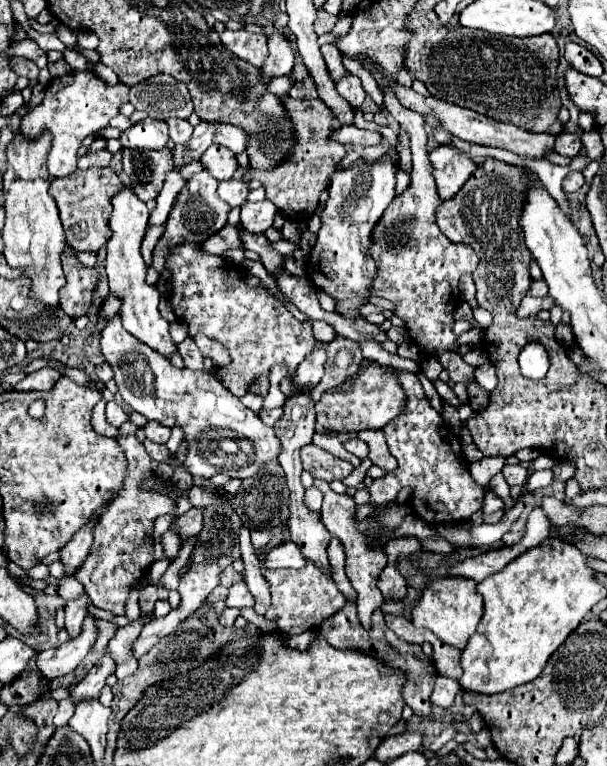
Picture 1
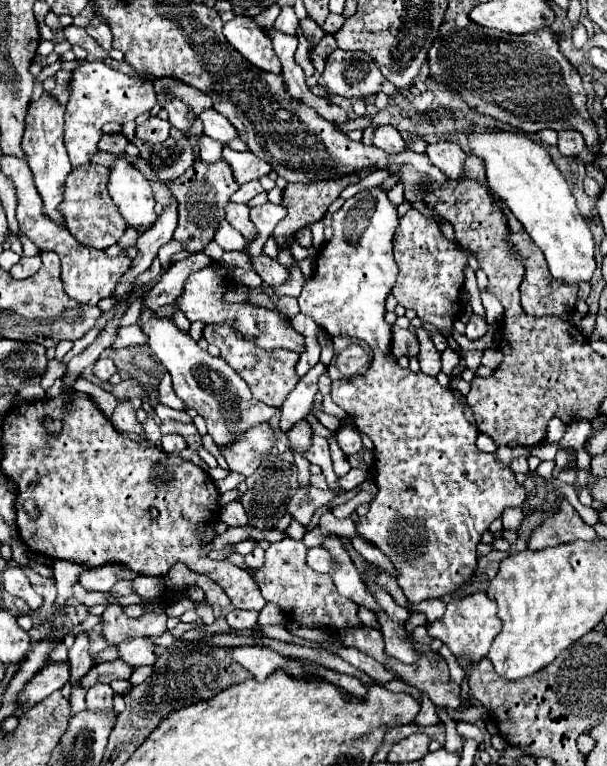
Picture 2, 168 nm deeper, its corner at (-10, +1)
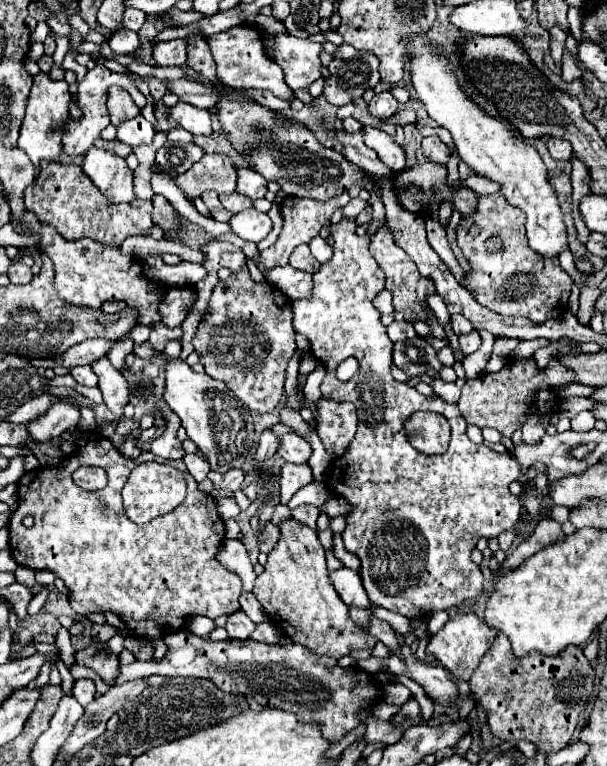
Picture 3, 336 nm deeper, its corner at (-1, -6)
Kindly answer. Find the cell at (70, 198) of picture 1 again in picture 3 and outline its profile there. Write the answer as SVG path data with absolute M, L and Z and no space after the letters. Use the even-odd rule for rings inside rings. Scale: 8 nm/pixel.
M41 162L35 182L25 190L25 206L37 216L41 224L53 226L63 238L95 238L97 242L107 242L119 246L125 238L141 234L149 236L151 222L151 202L133 200L129 204L111 204L99 188L87 178L77 164L59 164L59 162Z

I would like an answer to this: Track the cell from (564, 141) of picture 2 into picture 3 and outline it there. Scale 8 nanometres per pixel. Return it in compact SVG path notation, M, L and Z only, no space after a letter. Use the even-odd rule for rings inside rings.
M549 138L547 148L555 160L571 160L573 148L565 138Z

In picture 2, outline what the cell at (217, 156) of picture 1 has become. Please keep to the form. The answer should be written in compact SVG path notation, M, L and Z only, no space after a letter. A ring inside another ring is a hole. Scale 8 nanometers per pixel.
M230 147L222 149L222 161L226 161L232 167L232 175L236 179L238 185L260 179L262 175L270 173L268 163L264 163L264 159L256 157L252 151L234 151Z

